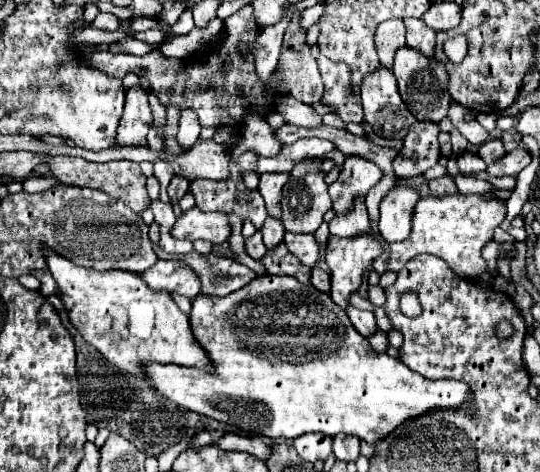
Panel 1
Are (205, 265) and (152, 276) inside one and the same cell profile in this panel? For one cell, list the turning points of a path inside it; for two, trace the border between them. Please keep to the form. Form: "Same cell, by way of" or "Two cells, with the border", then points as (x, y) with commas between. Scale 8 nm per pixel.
Two cells, with the border (158, 259), (181, 260), (181, 262), (186, 262), (195, 271), (195, 274), (198, 274), (201, 283), (200, 293)

